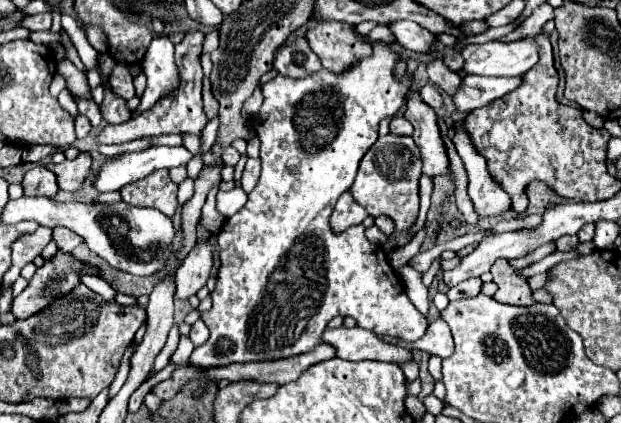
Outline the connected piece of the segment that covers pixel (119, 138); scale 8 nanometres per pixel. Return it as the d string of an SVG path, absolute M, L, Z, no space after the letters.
M190 32L184 36L180 44L176 44L176 66L180 74L180 86L178 90L172 90L166 98L160 98L160 102L154 104L154 108L142 112L138 118L132 118L122 124L106 126L98 140L100 144L122 144L128 140L136 140L142 136L154 136L154 134L200 134L200 130L206 126L206 116L202 112L202 66L200 66L200 54L202 54L202 42L206 34L204 32Z

